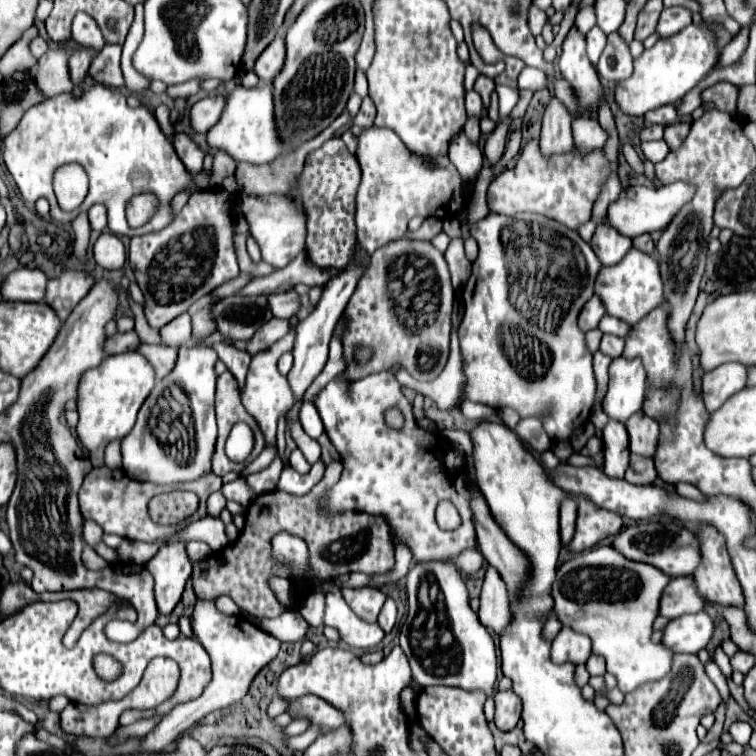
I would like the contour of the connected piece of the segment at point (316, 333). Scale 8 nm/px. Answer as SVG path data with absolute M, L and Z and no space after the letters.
M356 252L356 258L354 262L350 262L350 266L336 278L332 278L326 286L324 286L324 292L320 296L320 302L316 306L316 310L302 322L298 322L296 326L296 340L294 340L294 366L292 370L288 372L288 384L292 388L292 394L294 394L294 400L296 402L302 402L304 398L304 392L308 390L308 386L312 384L312 380L322 372L324 364L326 364L326 358L328 358L328 342L332 338L332 332L334 332L334 326L336 322L340 320L340 316L344 314L344 308L348 304L348 298L352 296L354 288L356 288L356 282L360 280L360 276L364 274L366 266L368 266L368 254L362 254L362 252Z

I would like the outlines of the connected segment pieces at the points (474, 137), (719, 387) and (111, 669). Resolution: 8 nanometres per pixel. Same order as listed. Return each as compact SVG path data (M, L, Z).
M468 116L468 120L466 120L466 124L464 124L464 132L468 134L468 138L472 140L472 142L479 142L480 138L480 126L479 119L476 116Z
M728 362L712 372L706 372L702 378L702 390L708 412L716 412L730 396L746 388L746 380L748 368L738 362Z
M98 654L94 658L94 668L98 672L100 678L112 682L120 676L120 662L116 662L112 656L108 654Z

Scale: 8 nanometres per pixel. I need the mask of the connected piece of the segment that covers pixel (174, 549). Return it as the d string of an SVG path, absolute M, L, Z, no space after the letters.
M162 546L146 563L146 569L154 578L154 598L158 612L170 614L182 596L184 584L191 576L192 565L184 554L184 546Z

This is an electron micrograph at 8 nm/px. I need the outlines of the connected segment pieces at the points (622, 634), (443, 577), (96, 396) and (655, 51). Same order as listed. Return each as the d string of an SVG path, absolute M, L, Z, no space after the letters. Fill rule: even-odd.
M598 546L586 554L576 554L558 568L552 596L560 622L590 636L594 654L604 656L606 668L616 676L622 694L634 692L642 684L658 682L672 670L674 652L652 642L652 624L668 582L670 576L662 570L634 562L614 546Z
M454 560L418 562L410 566L406 576L408 616L404 628L400 630L400 648L404 650L412 668L412 678L420 684L420 688L426 686L456 686L462 690L480 688L488 698L492 698L496 686L496 672L498 672L496 648L492 636L480 624L476 612L472 612L468 604L468 588L464 580L466 578L460 572L460 568L454 564Z
M138 352L106 356L100 366L84 374L78 394L80 420L76 432L84 448L90 452L94 466L104 466L102 456L108 442L124 438L132 430L138 410L154 386L156 386L156 374L152 370L152 364Z
M722 22L690 24L674 36L658 40L650 50L644 50L644 54L634 60L632 78L618 82L616 86L616 102L622 112L630 116L644 116L660 106L676 104L700 80L704 80L720 60L716 26L722 26Z

